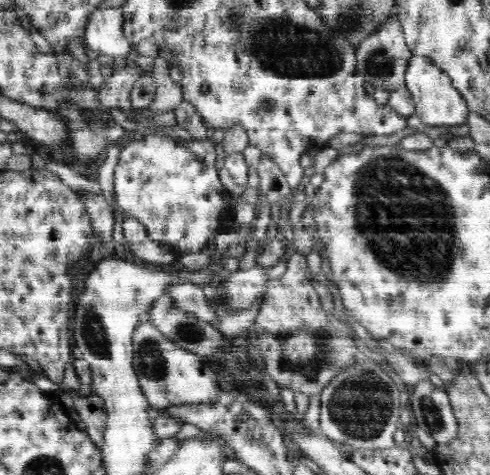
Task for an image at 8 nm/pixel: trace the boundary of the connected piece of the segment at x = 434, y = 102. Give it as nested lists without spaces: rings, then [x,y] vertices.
[[[412,55],[407,71],[405,72],[405,85],[415,102],[415,114],[427,126],[458,126],[466,123],[468,103],[464,96],[454,88],[450,77],[438,68],[430,59]]]

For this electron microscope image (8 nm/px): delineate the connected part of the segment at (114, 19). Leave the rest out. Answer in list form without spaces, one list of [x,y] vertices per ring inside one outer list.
[[[121,8],[94,12],[87,24],[85,39],[89,49],[112,59],[126,58],[131,51],[130,41],[123,33]]]

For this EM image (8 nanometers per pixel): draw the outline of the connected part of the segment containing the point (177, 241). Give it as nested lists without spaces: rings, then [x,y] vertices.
[[[148,133],[121,150],[114,173],[115,198],[124,215],[136,218],[146,229],[152,241],[167,243],[172,251],[182,254],[198,253],[212,243],[218,234],[235,230],[235,210],[232,199],[222,188],[218,170],[206,166],[194,153],[176,138]]]

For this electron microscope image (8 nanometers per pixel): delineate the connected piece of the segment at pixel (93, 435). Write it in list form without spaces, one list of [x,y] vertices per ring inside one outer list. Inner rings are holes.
[[[94,392],[87,397],[75,396],[72,413],[86,424],[88,436],[100,448],[107,421],[102,398]]]

